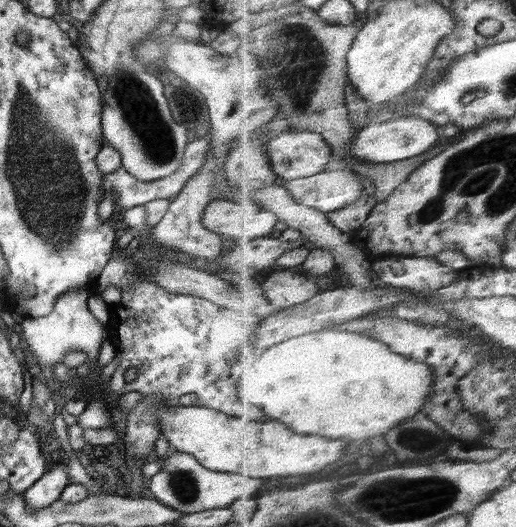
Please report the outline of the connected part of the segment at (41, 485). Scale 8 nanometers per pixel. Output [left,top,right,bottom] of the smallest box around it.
[23,464,70,511]

